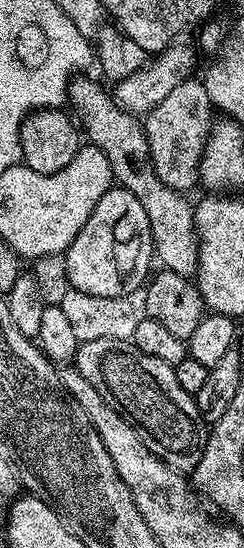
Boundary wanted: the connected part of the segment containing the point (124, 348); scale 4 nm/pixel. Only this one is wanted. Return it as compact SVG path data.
M89 340L88 342L81 342L79 343L79 350L75 354L73 366L74 369L81 372L81 376L85 376L85 380L89 380L89 384L93 384L93 388L97 388L97 392L101 392L101 396L110 406L114 406L126 418L127 423L137 432L137 436L141 436L141 440L145 444L145 448L149 448L149 452L153 452L165 465L173 470L180 472L194 470L197 460L201 460L201 452L207 443L209 430L205 425L201 411L198 410L198 404L194 397L189 392L185 392L185 388L181 388L181 384L177 384L177 376L173 366L165 364L165 360L157 360L157 356L145 356L145 352L141 352L141 348L137 348L134 341L131 340Z

